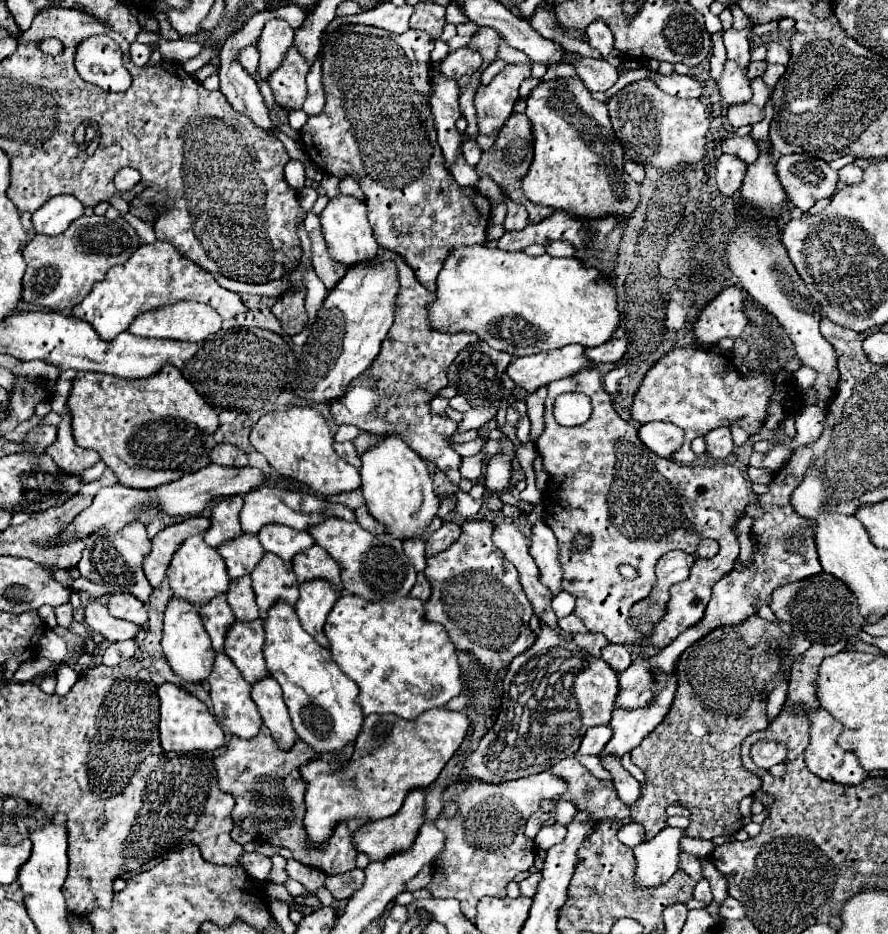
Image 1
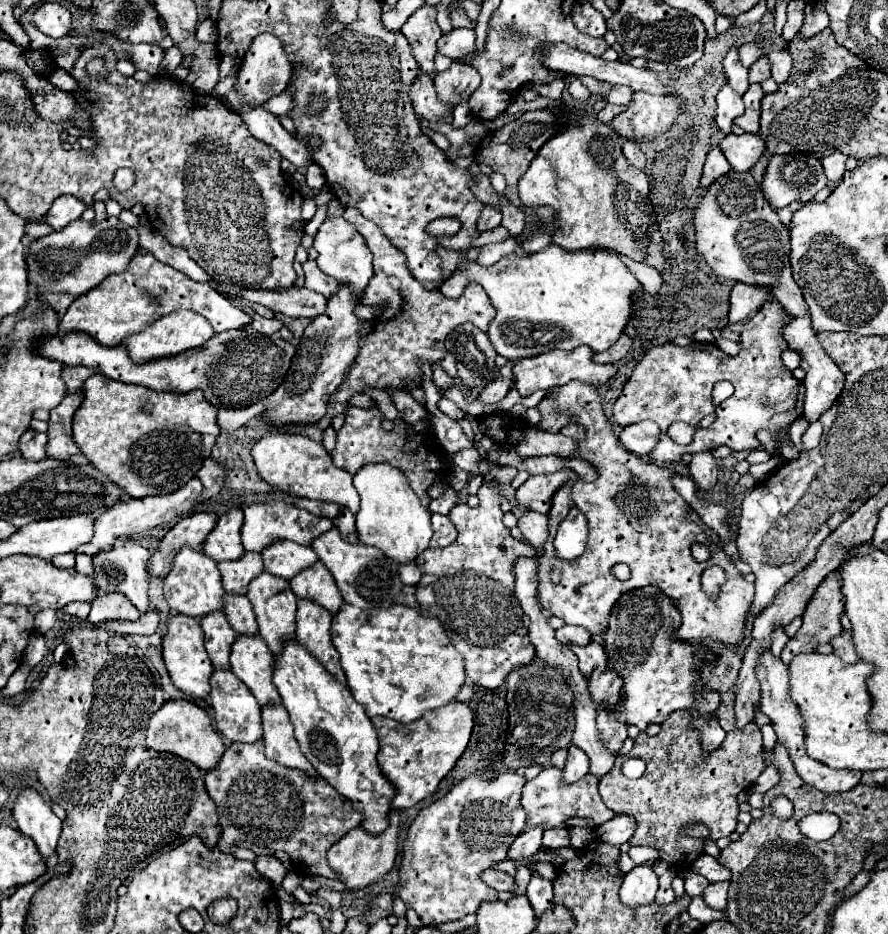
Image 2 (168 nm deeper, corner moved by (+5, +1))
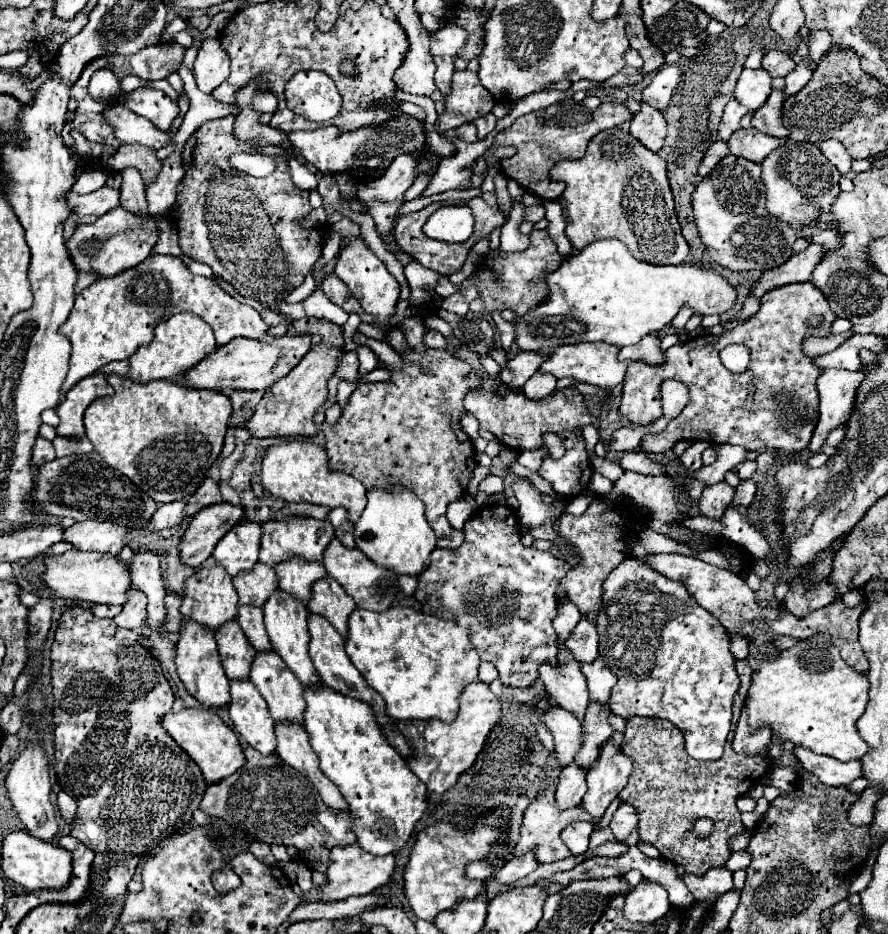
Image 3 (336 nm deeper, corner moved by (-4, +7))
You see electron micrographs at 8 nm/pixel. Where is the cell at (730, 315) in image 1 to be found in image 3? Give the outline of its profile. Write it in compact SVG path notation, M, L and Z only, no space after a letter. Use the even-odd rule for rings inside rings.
M810 244L804 252L794 254L786 264L774 268L774 270L762 272L758 282L754 282L754 286L750 288L750 296L762 298L766 292L770 292L774 288L780 288L786 284L796 284L796 282L808 282L810 272L814 270L814 266L822 258L822 254L824 254L824 248L820 244Z

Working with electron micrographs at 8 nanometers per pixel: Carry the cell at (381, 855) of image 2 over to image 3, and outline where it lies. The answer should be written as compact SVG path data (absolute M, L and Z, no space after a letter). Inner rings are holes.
M348 844L348 846L336 846L330 852L330 866L328 866L328 884L324 888L320 888L322 892L322 900L344 900L350 896L362 896L362 894L370 894L374 888L386 884L390 880L394 872L394 854L386 854L386 856L372 856L372 854L364 854L364 850L360 850L360 846Z

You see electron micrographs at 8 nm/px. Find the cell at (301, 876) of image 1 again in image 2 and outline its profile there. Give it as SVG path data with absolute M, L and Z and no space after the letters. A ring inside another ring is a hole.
M257 856L255 858L255 866L257 866L259 874L263 874L267 880L271 880L277 886L281 886L283 876L287 874L283 864L275 856Z

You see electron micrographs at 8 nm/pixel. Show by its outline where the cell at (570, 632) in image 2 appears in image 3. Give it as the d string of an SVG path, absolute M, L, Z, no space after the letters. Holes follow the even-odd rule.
M582 618L574 626L570 638L566 640L566 648L570 648L576 654L578 662L594 660L598 656L598 632L594 622L588 618Z

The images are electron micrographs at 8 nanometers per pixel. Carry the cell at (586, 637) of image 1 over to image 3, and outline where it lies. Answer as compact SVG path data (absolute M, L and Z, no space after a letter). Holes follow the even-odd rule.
M598 656L594 662L588 664L580 664L582 666L582 674L588 680L588 688L590 688L590 702L600 702L604 704L610 698L610 690L616 684L616 676L606 668L606 664L602 662L602 658Z

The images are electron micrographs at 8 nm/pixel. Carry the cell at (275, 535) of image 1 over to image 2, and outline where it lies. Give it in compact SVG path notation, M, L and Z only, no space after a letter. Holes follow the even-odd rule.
M277 542L263 550L265 570L283 580L291 580L301 570L307 570L317 562L317 554L309 546L299 546L295 542Z

